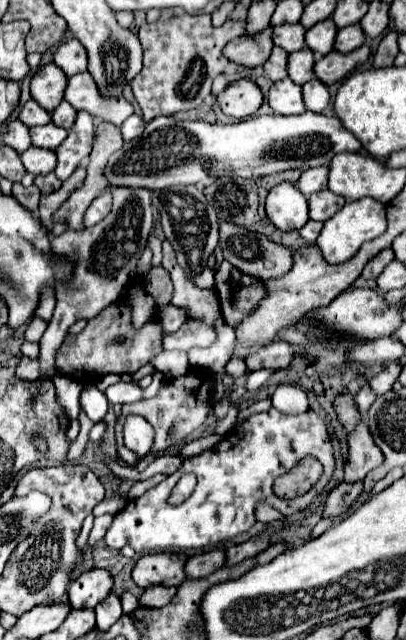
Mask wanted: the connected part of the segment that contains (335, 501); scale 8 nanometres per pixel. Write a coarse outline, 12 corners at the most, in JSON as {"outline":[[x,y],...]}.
{"outline":[[342,481],[328,495],[324,517],[340,515],[364,489]]}

